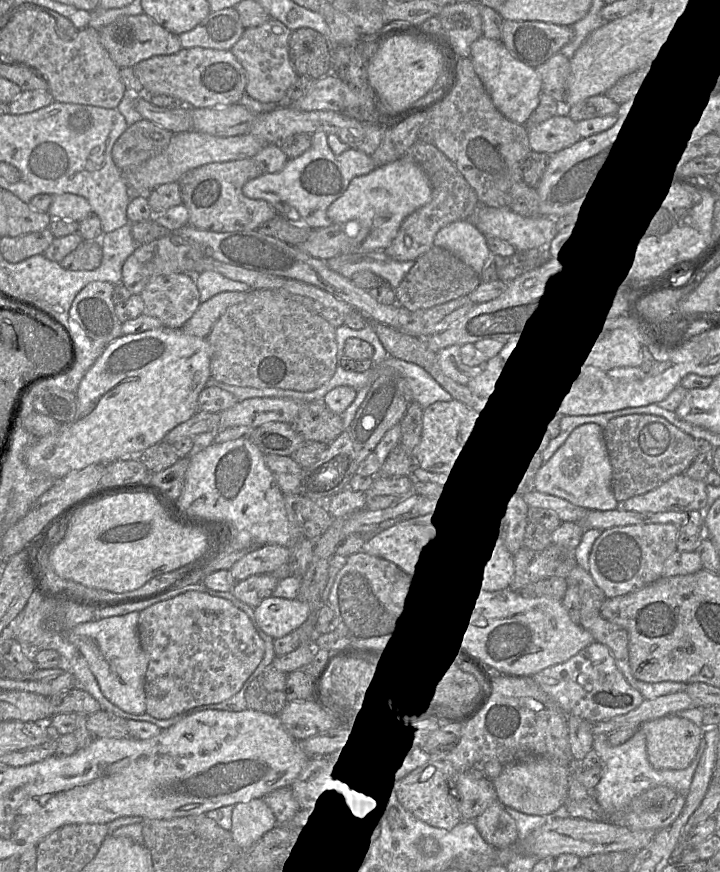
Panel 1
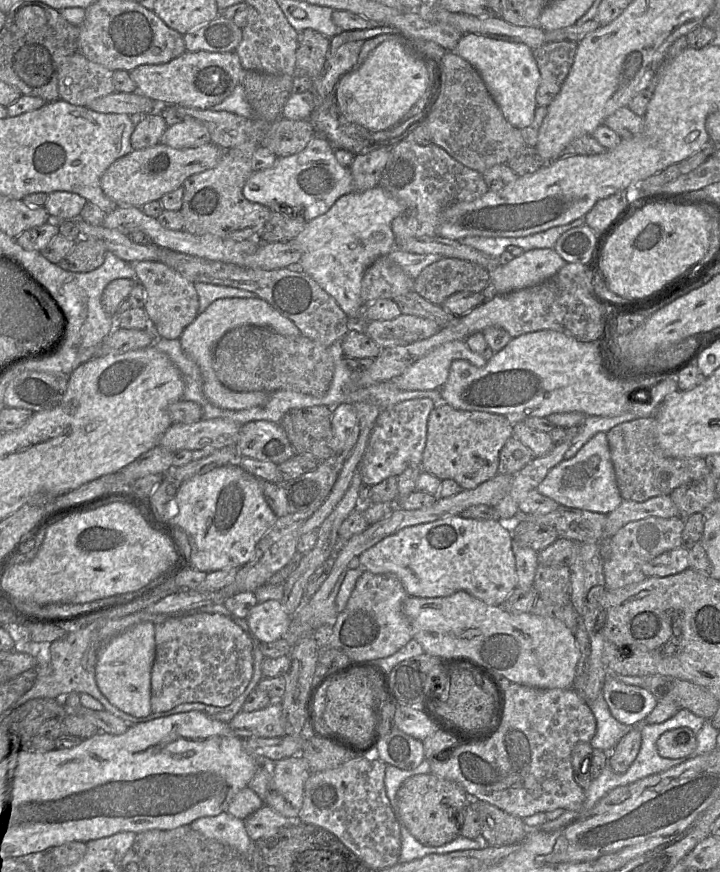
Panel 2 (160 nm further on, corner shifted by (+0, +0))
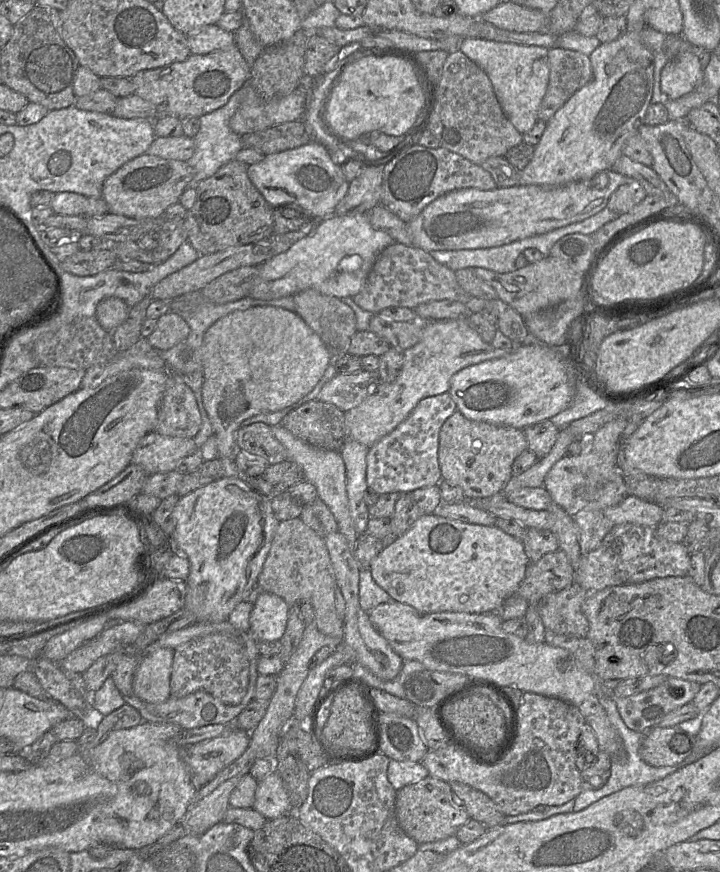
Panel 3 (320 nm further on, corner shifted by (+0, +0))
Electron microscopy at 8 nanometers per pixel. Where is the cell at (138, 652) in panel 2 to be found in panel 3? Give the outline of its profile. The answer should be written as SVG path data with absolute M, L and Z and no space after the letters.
M171 648L142 653L132 681L133 692L139 699L158 704L170 697L173 654Z

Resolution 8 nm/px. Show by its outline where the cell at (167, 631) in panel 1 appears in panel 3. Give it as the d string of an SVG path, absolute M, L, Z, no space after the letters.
M210 634L174 649L170 676L170 697L182 698L205 691L226 705L240 703L248 690L249 662L241 646L230 636Z

